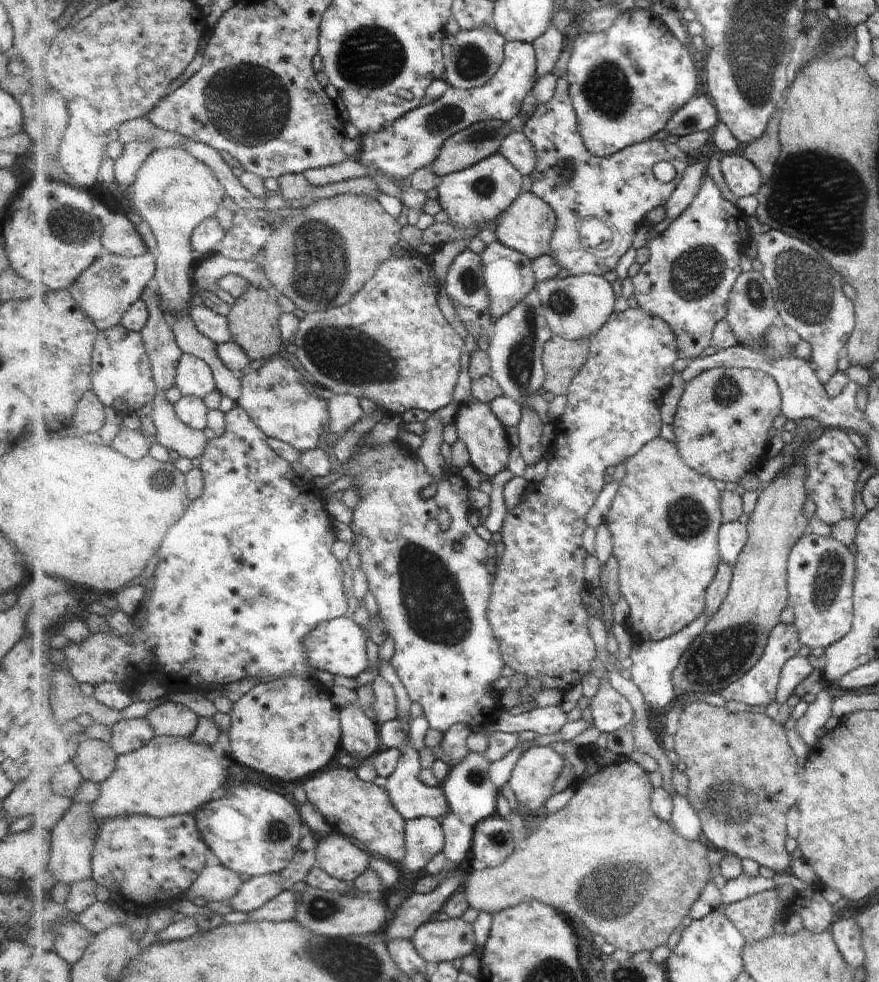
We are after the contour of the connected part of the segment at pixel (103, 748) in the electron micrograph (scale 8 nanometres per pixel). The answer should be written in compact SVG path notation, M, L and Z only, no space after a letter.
M85 737L74 744L72 753L84 780L100 784L115 772L118 754L110 742Z

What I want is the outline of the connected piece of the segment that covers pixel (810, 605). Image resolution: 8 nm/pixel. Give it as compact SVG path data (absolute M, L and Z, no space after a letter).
M807 532L793 547L788 560L788 589L790 599L788 606L793 608L794 623L799 629L800 642L809 648L825 648L837 642L849 632L851 626L851 582L855 574L853 554L831 535L821 536Z

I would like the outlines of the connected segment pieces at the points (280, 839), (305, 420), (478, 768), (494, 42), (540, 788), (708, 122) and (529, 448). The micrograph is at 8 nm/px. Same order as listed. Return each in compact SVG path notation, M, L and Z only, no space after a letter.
M245 782L227 787L199 809L196 825L218 862L237 874L256 877L281 873L289 866L300 846L304 822L290 797Z
M277 356L256 371L241 375L242 397L237 404L268 434L284 440L301 452L317 449L319 436L330 424L328 401L315 393L315 384L310 384L293 368L291 362Z
M471 751L459 764L450 767L449 774L442 782L441 788L452 812L459 816L466 825L474 827L482 820L497 813L497 796L501 793L492 783L489 774L492 764L487 760L484 753Z
M481 25L468 31L461 31L455 35L455 45L447 59L445 81L453 87L460 89L474 89L485 86L505 60L504 48L508 40L496 29L494 25Z
M548 745L525 751L509 782L520 808L537 810L545 806L566 766L564 755L557 754Z
M697 95L672 116L666 130L671 135L684 137L701 131L711 132L719 121L719 111L711 96Z
M525 408L522 421L518 424L519 448L527 464L537 464L547 459L549 446L541 444L541 432L544 423L541 422L539 414L532 408Z

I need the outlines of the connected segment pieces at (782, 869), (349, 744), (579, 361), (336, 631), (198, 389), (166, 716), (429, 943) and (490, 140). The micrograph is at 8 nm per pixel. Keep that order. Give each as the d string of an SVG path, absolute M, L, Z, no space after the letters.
M691 703L680 713L679 730L674 736L675 752L687 767L689 792L686 797L702 822L703 840L722 853L733 853L742 859L753 859L775 873L790 873L793 860L785 848L787 812L797 807L801 792L799 762L789 746L787 732L774 718L764 713L727 712L725 708Z
M357 702L341 709L340 721L344 732L342 746L346 752L364 762L373 758L382 743L379 724L373 722Z
M559 335L545 345L543 360L546 379L543 391L567 395L573 379L584 367L590 353L590 339L564 339Z
M337 617L328 623L321 623L308 638L304 640L310 666L319 671L327 671L335 676L348 676L356 679L369 669L367 638L361 625L350 617Z
M183 353L176 376L176 387L183 396L191 395L205 398L217 389L212 368L201 357Z
M171 700L155 707L147 715L159 737L192 737L197 730L199 717L188 706Z
M462 919L426 922L416 930L411 941L430 965L462 960L477 946L474 926Z
M499 119L484 120L475 123L473 126L453 135L452 138L444 144L444 148L431 167L433 167L434 171L441 177L449 173L465 170L474 164L480 163L483 159L489 158L491 155L496 155L505 137L511 132L511 128L509 128L507 122Z

